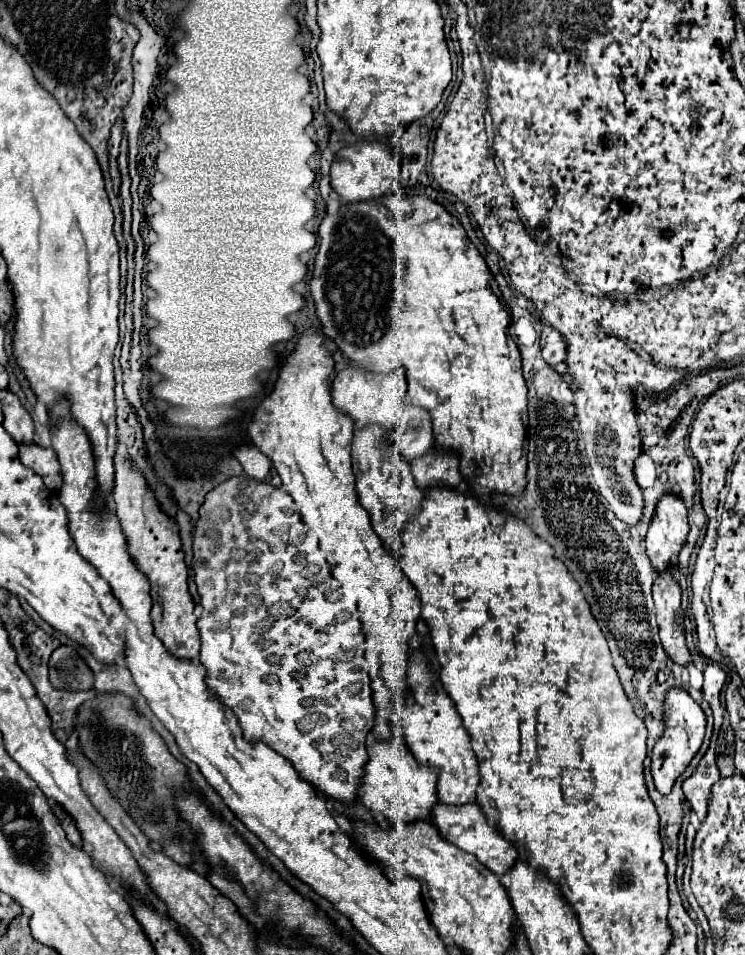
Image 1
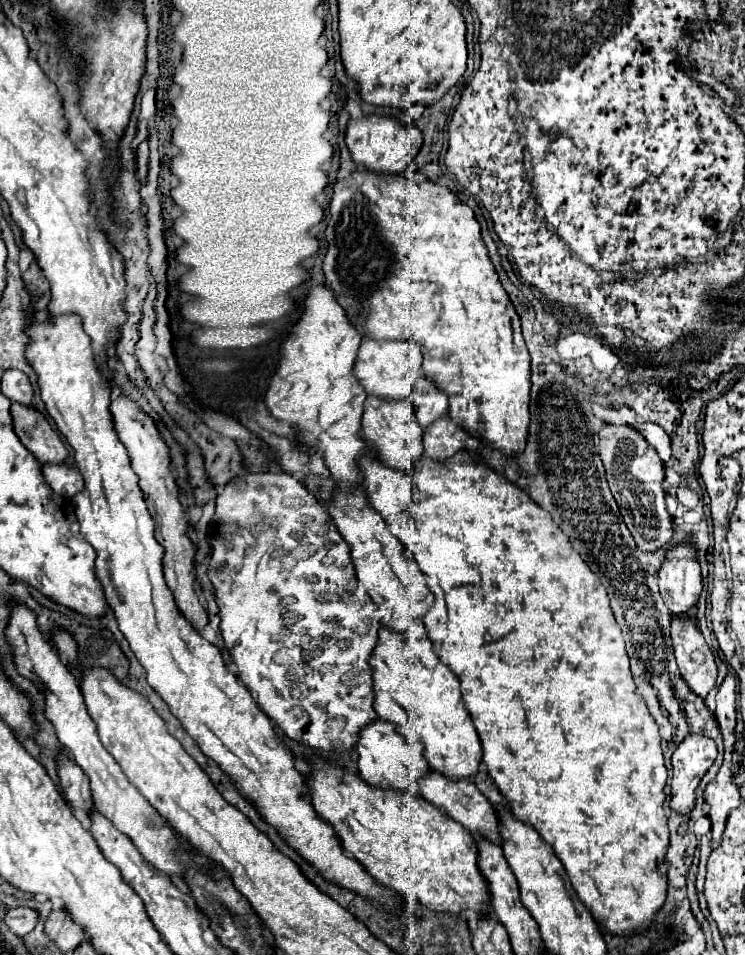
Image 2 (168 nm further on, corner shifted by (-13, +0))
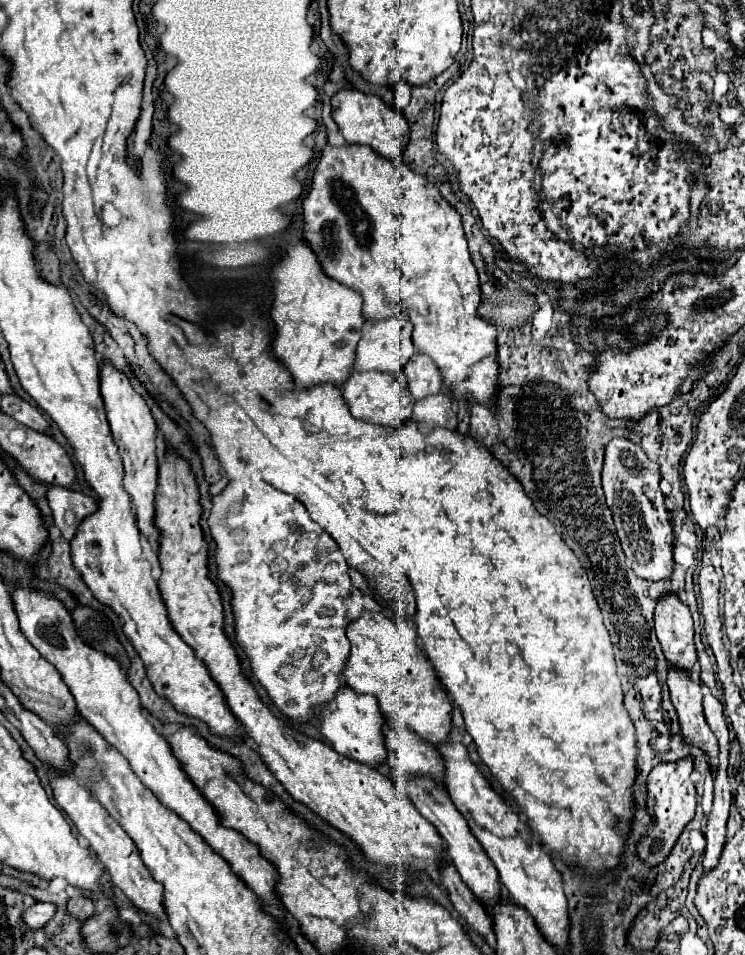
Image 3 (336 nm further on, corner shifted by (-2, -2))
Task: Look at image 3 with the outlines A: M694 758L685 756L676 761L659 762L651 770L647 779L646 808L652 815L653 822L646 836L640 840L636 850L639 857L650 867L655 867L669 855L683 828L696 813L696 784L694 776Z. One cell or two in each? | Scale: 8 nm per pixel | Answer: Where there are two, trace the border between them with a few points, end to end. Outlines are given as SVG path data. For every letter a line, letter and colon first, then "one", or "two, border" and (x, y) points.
A: one

